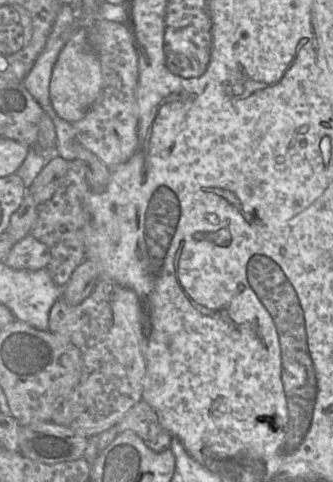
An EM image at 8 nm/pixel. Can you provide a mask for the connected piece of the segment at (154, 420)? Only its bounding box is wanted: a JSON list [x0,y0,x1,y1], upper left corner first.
[117,400,172,452]

